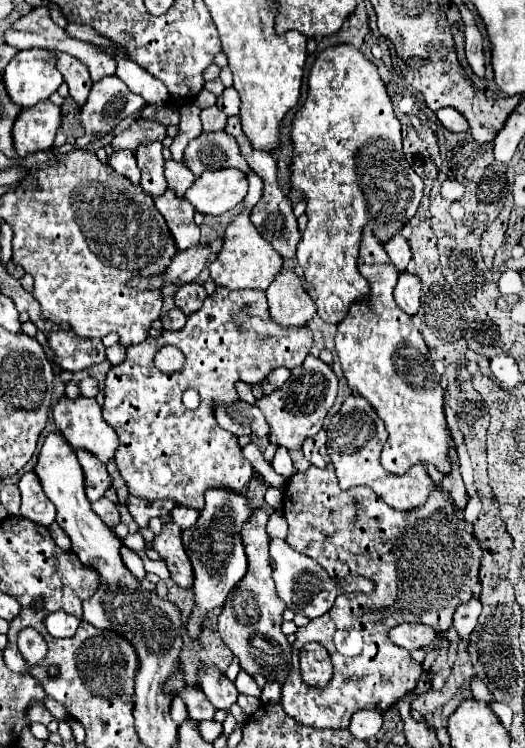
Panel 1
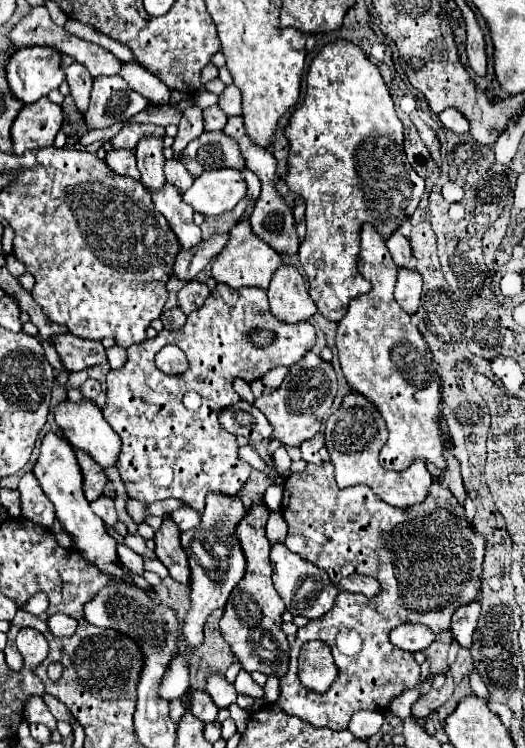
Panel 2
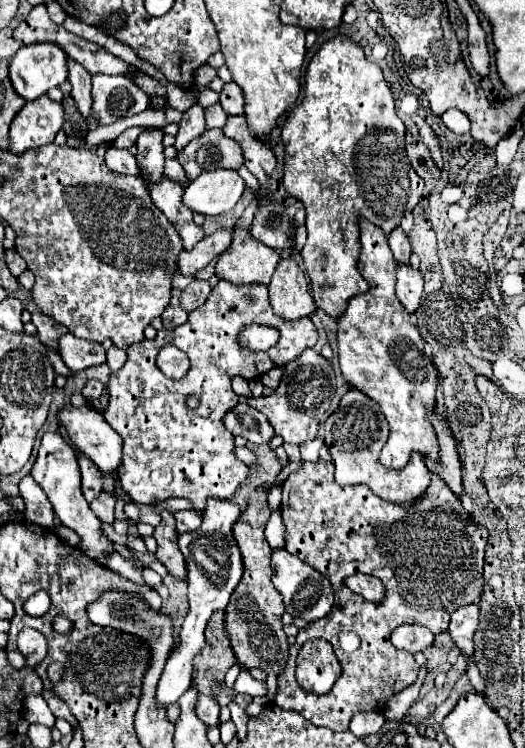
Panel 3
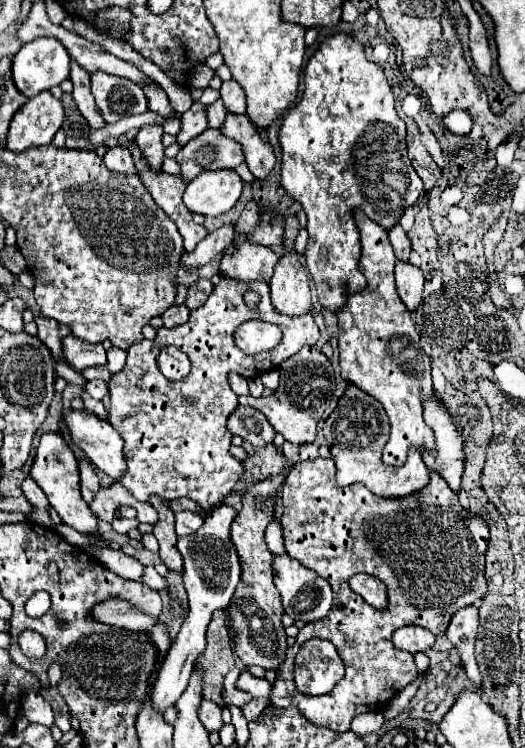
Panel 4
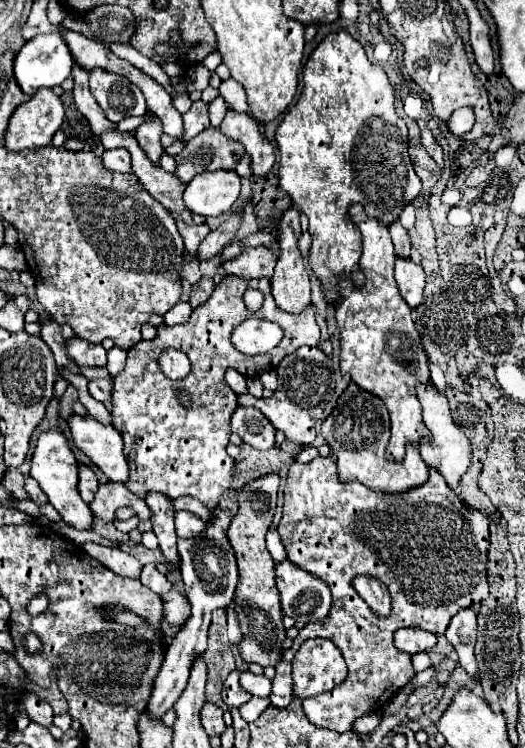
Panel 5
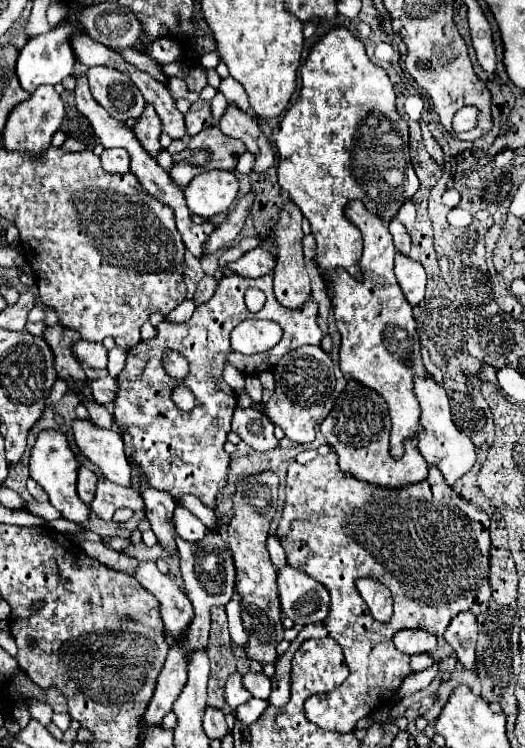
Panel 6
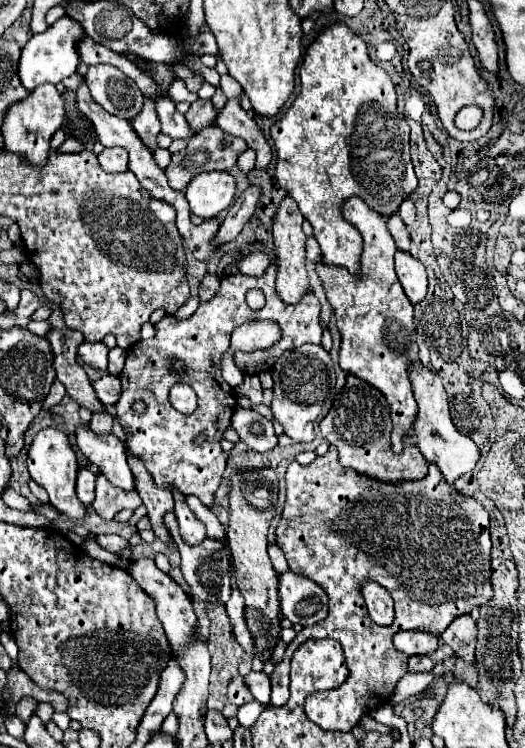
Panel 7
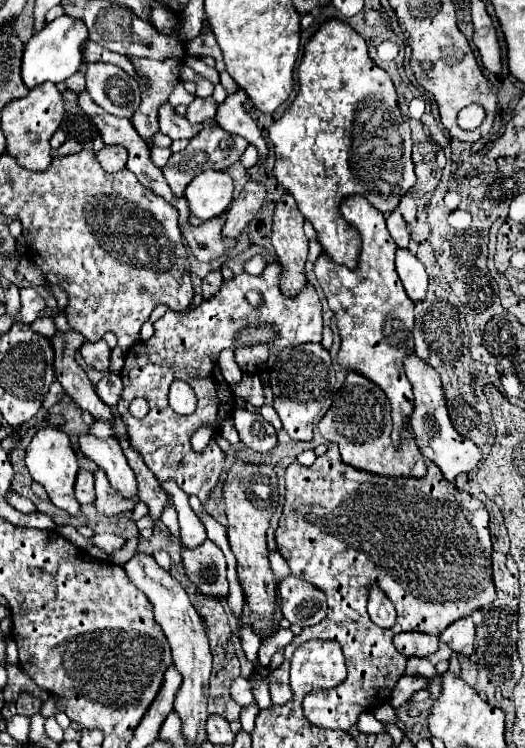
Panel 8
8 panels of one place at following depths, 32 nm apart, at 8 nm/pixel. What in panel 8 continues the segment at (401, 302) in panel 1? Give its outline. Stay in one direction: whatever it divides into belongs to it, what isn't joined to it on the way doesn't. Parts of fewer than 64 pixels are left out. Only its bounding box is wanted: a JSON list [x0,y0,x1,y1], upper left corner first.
[396,250,428,302]

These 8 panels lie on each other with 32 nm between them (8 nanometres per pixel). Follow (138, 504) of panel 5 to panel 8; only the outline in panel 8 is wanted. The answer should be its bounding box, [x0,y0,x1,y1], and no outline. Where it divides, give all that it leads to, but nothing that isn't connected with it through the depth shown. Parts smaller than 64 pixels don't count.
[94,468,140,516]

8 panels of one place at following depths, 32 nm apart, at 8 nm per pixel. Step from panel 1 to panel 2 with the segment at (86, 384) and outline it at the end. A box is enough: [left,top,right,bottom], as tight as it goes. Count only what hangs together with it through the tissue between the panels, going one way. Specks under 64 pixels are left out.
[80,378,100,400]

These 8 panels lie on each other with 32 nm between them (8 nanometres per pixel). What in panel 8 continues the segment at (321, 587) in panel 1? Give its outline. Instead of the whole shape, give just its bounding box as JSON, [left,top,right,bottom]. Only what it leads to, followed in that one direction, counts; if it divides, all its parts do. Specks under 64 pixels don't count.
[278,576,326,626]

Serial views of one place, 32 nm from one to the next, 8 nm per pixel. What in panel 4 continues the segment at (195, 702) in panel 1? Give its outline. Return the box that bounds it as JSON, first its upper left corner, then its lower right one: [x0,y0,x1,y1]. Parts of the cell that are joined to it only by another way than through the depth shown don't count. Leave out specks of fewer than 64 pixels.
[198,698,222,732]

